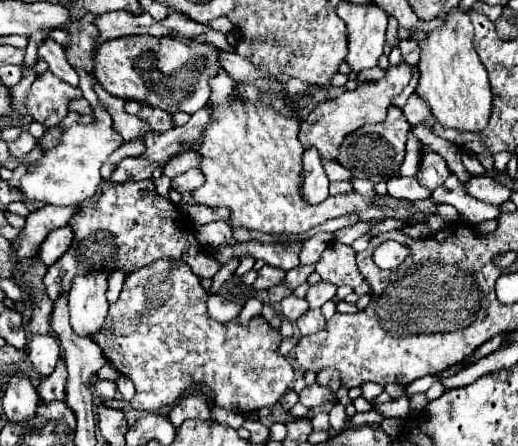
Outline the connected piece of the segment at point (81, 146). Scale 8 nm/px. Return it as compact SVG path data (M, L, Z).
M76 69L76 73L80 77L82 95L94 111L94 123L74 123L66 127L60 137L60 143L48 149L42 159L28 167L26 175L22 177L22 193L28 201L46 201L50 205L80 205L84 199L92 197L96 187L100 185L100 167L104 165L104 161L124 143L124 139L112 129L110 113L100 105L100 99L94 93L94 77L88 75L84 69Z

